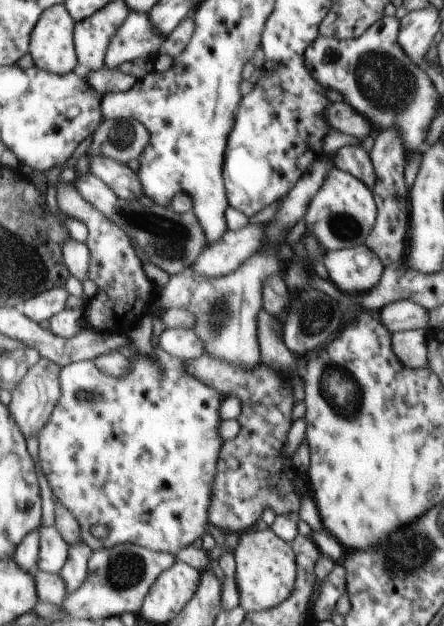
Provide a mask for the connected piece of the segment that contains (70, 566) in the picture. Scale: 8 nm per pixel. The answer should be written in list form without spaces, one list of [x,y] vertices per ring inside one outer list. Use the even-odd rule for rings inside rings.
[[[83,540],[67,546],[68,558],[59,574],[65,582],[67,591],[75,591],[83,585],[83,582],[86,582],[88,561],[92,551]]]

